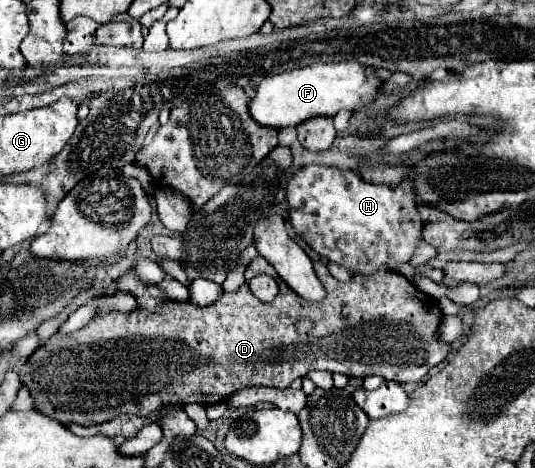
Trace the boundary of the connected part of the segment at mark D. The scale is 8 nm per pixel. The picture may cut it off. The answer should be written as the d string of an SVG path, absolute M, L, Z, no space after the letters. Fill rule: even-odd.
M256 256L246 268L246 282L236 292L224 292L214 304L198 306L192 300L164 302L154 312L146 308L136 308L134 312L104 312L96 314L84 328L62 334L56 332L46 340L20 368L22 386L30 390L34 408L58 420L60 424L80 424L94 426L108 422L122 414L148 416L170 404L198 402L210 406L216 402L226 402L230 394L242 390L244 386L276 386L288 388L296 378L304 378L310 370L340 372L346 376L366 378L382 376L394 382L420 382L428 368L438 366L450 352L450 344L440 340L442 310L438 302L420 292L408 278L398 272L382 270L378 274L356 274L350 282L338 282L330 276L324 262L314 262L316 276L326 288L326 296L318 302L302 300L286 282L280 280L274 268ZM268 274L278 282L280 294L272 302L260 302L252 296L248 280L254 276ZM298 318L312 318L314 330L308 336L300 336L294 330Z

